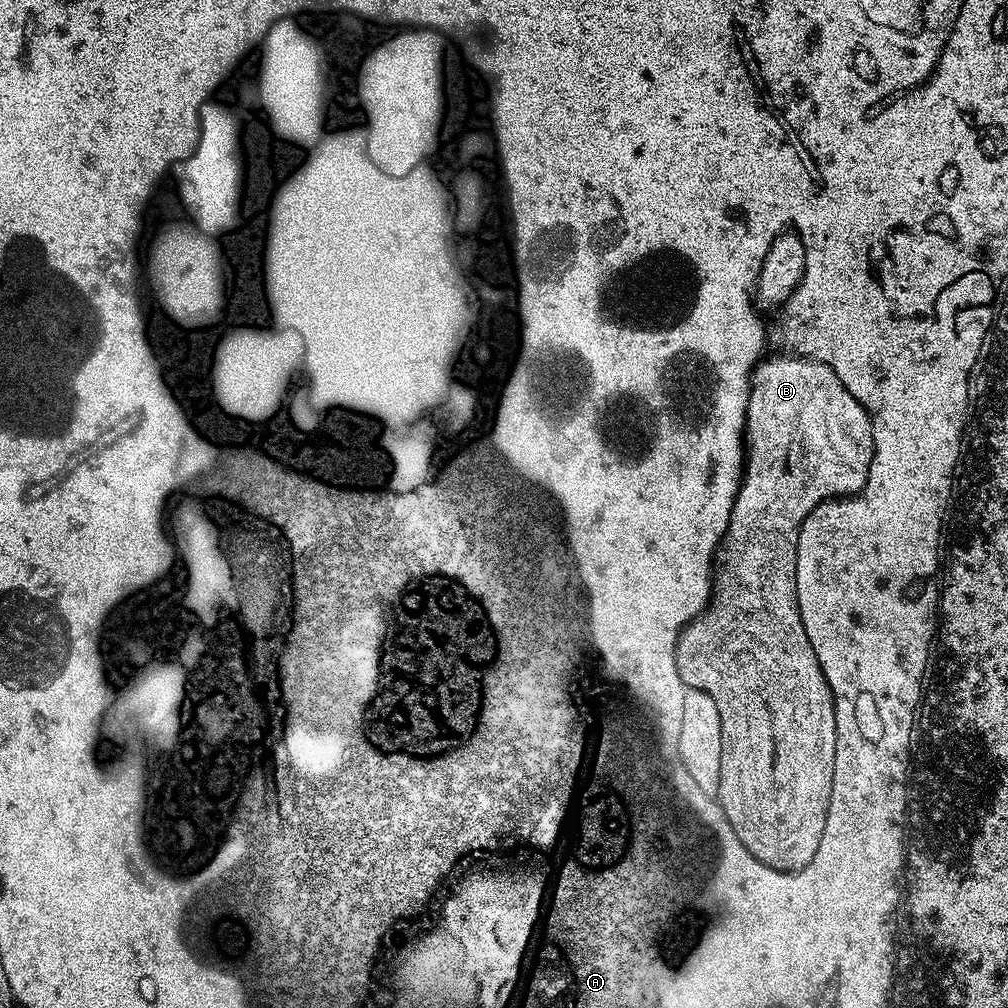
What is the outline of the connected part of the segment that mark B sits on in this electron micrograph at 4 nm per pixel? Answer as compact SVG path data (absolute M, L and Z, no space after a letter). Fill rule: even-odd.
M795 354L784 355L788 356L776 356L773 360L768 360L768 358L761 359L752 373L752 387L750 389L750 443L746 448L744 475L740 489L736 495L736 501L732 507L733 512L730 514L728 530L724 534L722 547L718 552L718 567L714 572L714 589L710 594L708 607L694 621L695 627L698 626L708 629L705 632L698 633L696 640L689 642L688 648L686 646L687 643L681 642L677 644L674 651L674 667L678 670L680 683L685 689L698 689L708 694L716 692L716 656L752 656L752 660L756 660L756 665L760 667L760 672L764 672L764 677L768 680L768 692L772 692L770 703L772 703L772 710L775 711L774 723L777 725L776 735L772 739L774 742L772 765L774 766L774 771L778 779L786 786L787 796L790 797L788 806L791 816L789 817L788 824L793 824L793 831L792 848L780 848L780 852L760 852L758 860L761 867L795 874L808 866L813 861L814 855L820 849L822 830L826 826L826 818L829 814L830 790L834 786L834 754L836 753L836 707L834 706L834 698L832 697L830 686L822 674L822 666L814 654L814 646L810 646L809 636L806 634L806 630L800 627L802 614L798 606L798 598L796 597L796 551L798 550L798 538L800 537L802 522L806 522L808 515L822 501L854 496L866 486L868 475L870 474L870 466L874 458L874 434L872 433L872 420L868 417L867 410L861 406L858 398L854 398L854 394L850 394L850 390L846 390L846 386L842 386L838 372L830 370L830 366L819 364L816 360L809 360ZM820 476L828 476L828 485L821 490L820 497L800 496L803 492L808 492L811 488L818 487L820 484Z

